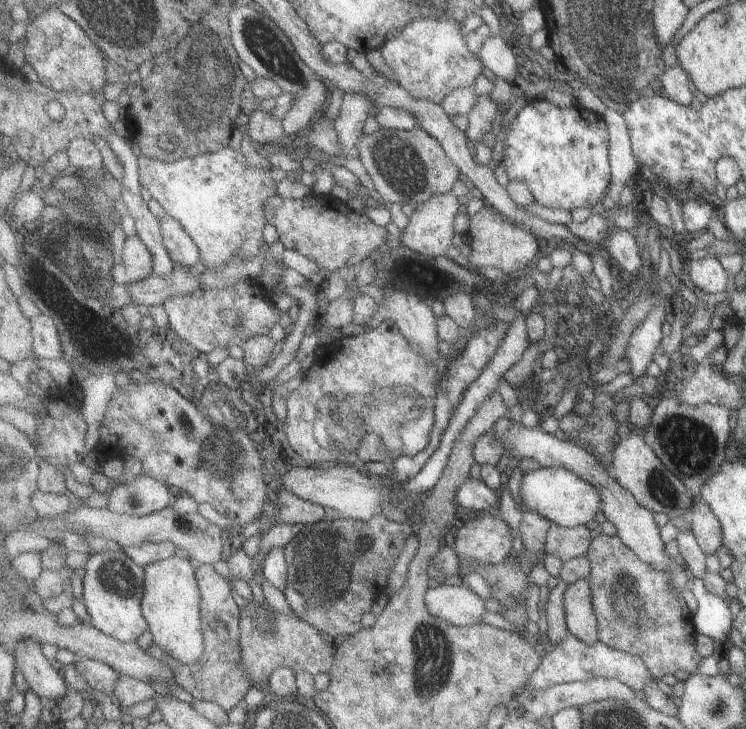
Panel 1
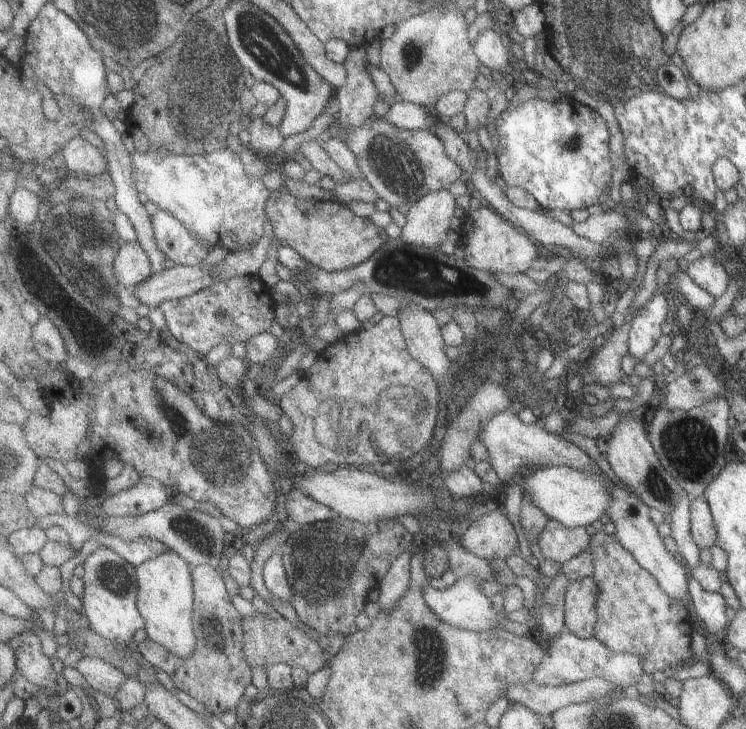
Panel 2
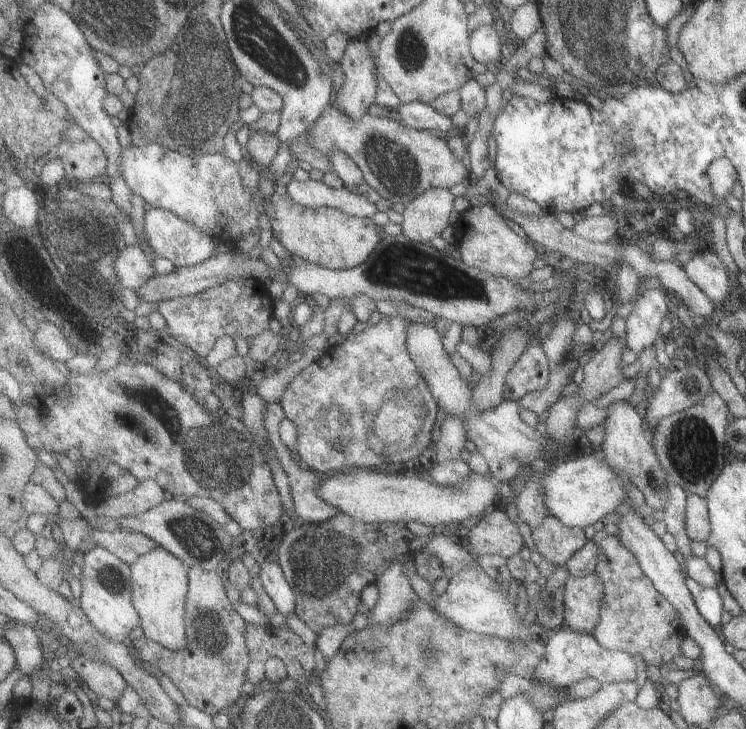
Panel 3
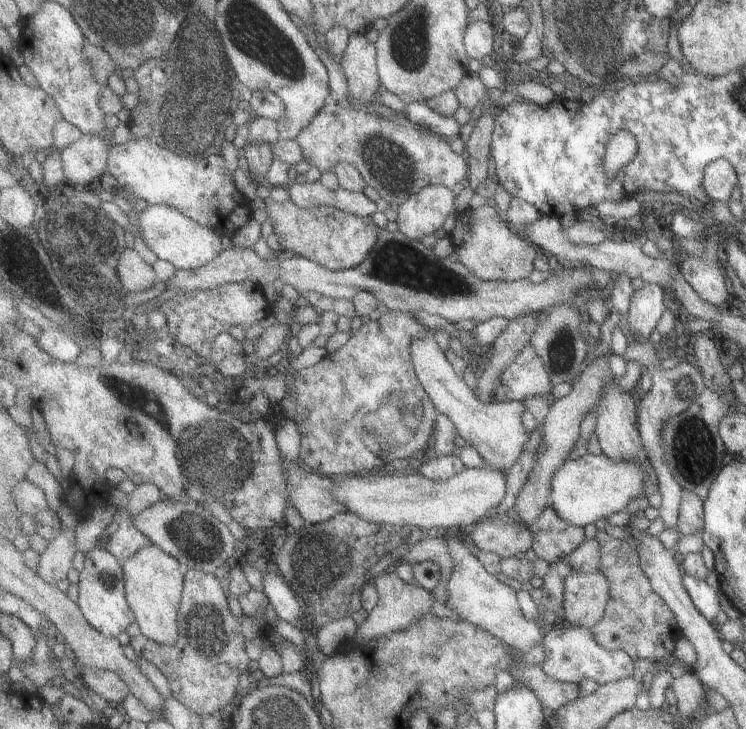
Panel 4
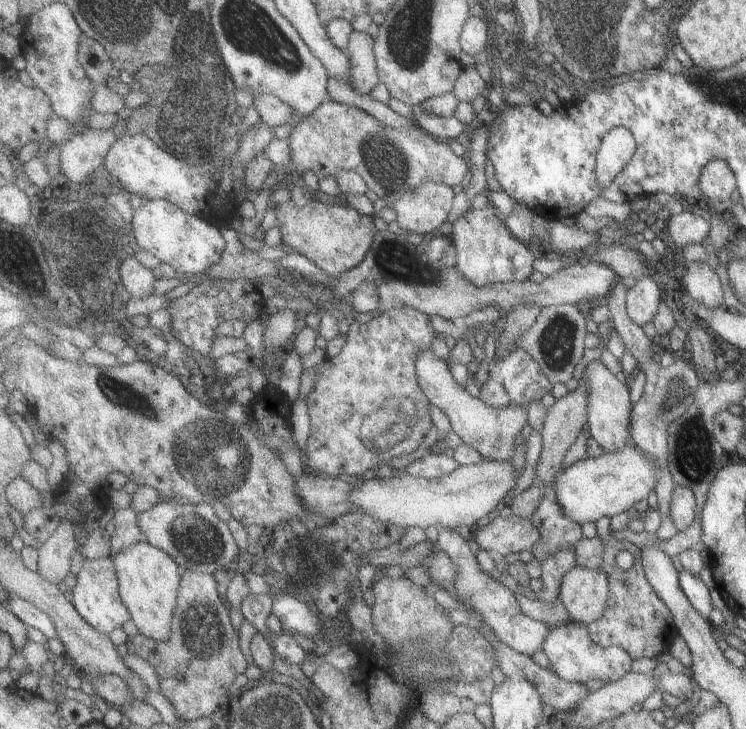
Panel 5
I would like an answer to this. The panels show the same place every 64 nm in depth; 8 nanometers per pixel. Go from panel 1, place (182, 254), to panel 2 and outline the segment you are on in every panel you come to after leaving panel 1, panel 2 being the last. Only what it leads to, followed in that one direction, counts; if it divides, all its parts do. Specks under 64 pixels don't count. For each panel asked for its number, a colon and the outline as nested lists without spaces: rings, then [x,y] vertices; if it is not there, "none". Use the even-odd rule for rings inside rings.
2: [[[165,210],[149,214],[151,230],[159,252],[175,266],[201,266],[213,252],[213,246],[201,240],[187,224]]]

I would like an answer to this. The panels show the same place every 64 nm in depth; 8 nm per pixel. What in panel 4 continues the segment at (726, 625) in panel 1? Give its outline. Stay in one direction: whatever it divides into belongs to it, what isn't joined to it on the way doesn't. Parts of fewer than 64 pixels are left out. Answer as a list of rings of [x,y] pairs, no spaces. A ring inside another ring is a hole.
[[[683,574],[683,586],[687,588],[687,594],[695,602],[695,608],[703,614],[703,618],[713,622],[721,610],[721,604],[719,604],[721,594],[713,590],[705,580],[695,578],[691,574]]]

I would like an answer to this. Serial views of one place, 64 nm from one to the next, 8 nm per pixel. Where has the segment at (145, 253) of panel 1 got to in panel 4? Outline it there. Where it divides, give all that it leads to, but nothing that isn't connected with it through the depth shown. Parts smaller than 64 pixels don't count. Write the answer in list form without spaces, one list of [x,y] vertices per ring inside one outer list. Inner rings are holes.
[[[125,250],[119,260],[119,280],[129,294],[143,294],[149,290],[159,278],[155,278],[153,266],[149,266],[135,250]]]

